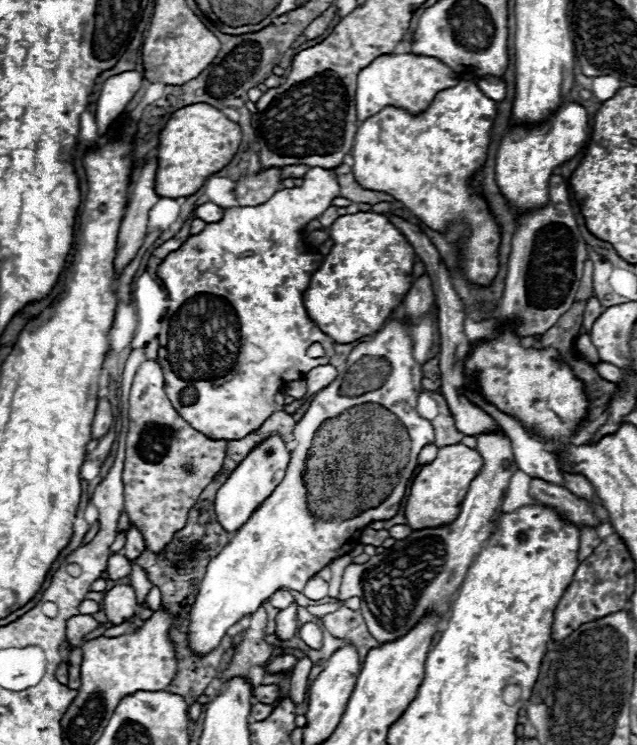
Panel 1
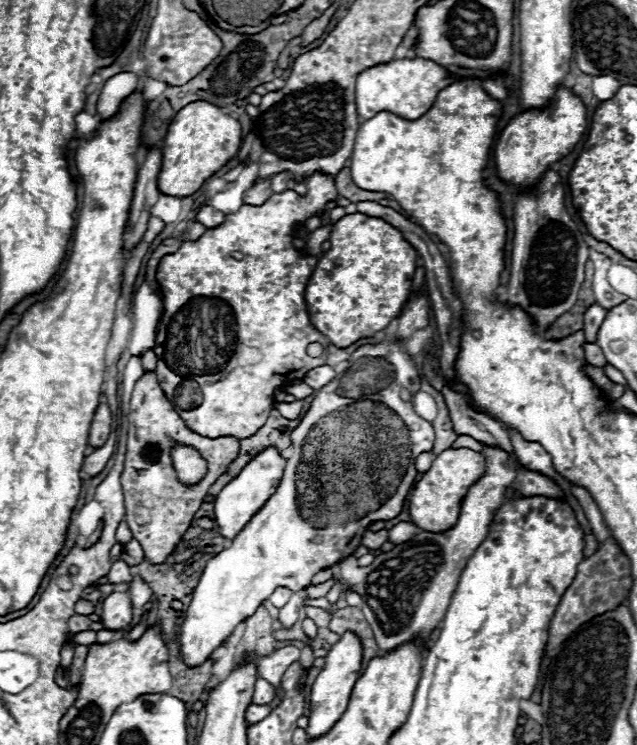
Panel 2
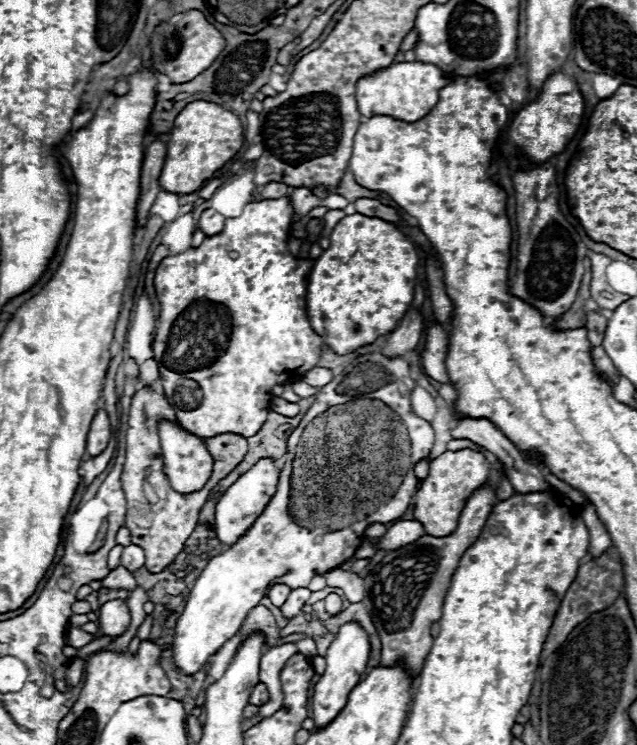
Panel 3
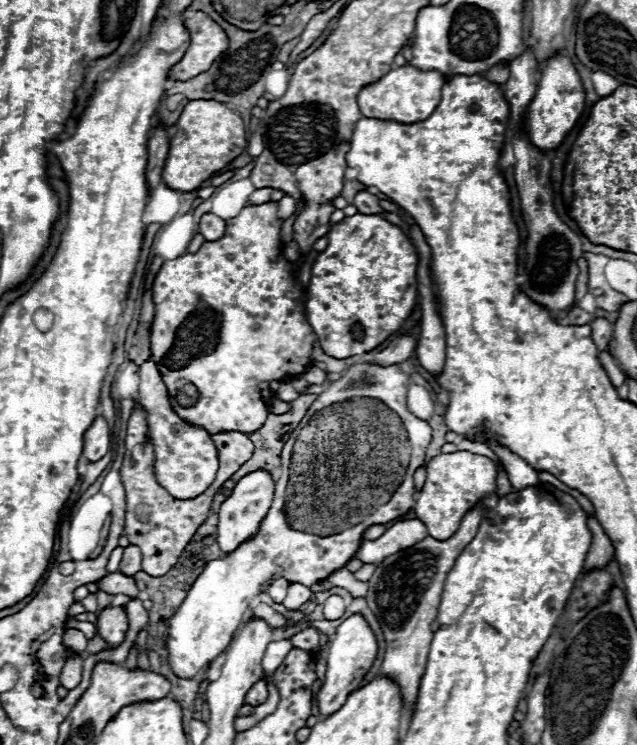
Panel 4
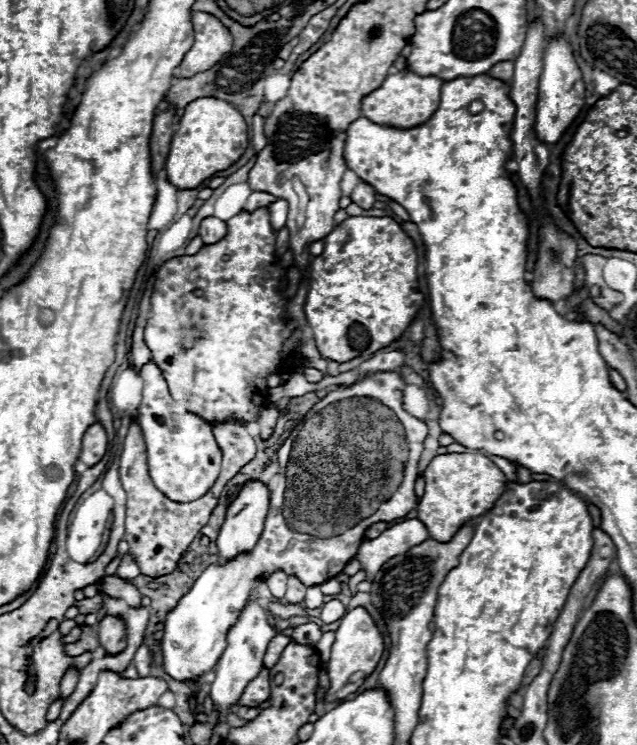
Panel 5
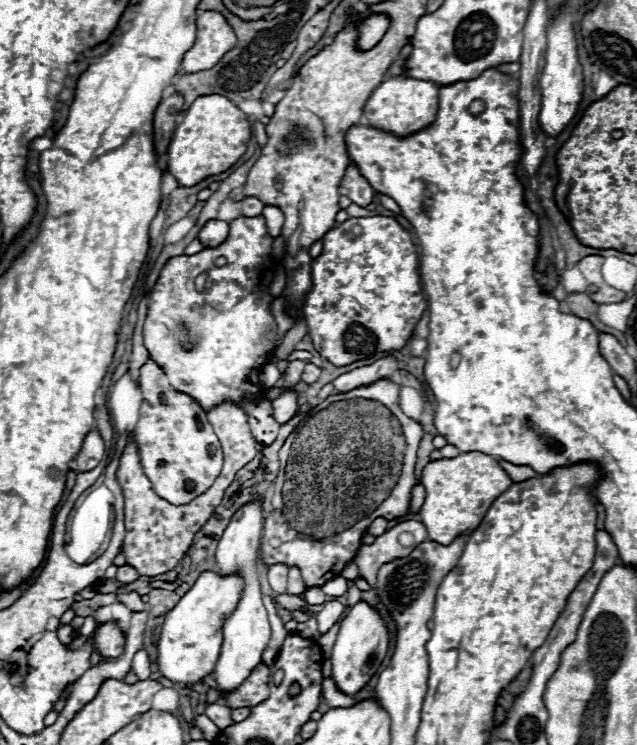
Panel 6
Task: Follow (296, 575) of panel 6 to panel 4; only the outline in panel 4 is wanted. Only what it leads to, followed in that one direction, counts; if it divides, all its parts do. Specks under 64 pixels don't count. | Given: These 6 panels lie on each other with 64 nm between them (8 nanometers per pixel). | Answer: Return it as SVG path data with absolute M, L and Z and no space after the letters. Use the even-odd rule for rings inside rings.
M290 584L288 586L288 596L284 598L284 606L288 610L298 610L304 602L308 602L310 598L310 588L302 586L302 584Z

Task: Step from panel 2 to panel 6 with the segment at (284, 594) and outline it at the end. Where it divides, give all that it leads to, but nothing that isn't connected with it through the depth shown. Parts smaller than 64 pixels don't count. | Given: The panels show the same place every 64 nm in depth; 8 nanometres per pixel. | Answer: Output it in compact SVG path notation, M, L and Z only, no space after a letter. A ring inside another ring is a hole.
M286 564L270 566L268 582L270 582L270 586L272 586L272 590L276 594L284 594L286 592L286 576L288 576L288 566Z

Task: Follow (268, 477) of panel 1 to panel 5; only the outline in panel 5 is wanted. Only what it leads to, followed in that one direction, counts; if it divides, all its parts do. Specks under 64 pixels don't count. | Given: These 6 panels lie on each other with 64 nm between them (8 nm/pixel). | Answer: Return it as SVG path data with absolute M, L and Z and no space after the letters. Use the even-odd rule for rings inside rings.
M246 482L244 488L240 490L238 498L230 504L228 512L226 512L226 520L222 524L222 530L218 534L218 552L220 552L220 558L224 562L228 560L234 560L238 554L242 552L250 552L260 534L262 534L262 526L264 526L264 518L268 514L268 504L270 504L270 494L268 494L268 488L260 482Z

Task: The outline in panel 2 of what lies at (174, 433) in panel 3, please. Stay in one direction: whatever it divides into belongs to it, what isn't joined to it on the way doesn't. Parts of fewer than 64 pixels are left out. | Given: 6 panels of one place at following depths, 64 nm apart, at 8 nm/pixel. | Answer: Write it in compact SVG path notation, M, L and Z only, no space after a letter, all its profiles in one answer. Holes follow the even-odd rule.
M178 444L172 448L170 456L172 456L172 466L176 470L176 476L182 484L192 486L192 484L198 484L206 476L208 464L196 448Z

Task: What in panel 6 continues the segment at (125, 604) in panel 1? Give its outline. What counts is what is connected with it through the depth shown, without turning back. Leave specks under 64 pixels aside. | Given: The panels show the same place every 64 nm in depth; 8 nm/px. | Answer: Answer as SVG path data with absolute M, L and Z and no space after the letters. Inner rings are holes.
M114 622L102 624L94 634L94 648L100 652L102 660L116 658L124 650L124 634Z

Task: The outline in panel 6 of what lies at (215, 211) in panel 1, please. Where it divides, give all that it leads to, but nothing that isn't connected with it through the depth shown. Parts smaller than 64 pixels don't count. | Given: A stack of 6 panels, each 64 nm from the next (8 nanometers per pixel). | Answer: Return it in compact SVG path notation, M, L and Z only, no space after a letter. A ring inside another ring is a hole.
M210 220L208 224L202 226L202 230L198 234L198 240L202 242L204 248L216 248L216 246L220 246L228 238L228 232L230 232L228 222Z

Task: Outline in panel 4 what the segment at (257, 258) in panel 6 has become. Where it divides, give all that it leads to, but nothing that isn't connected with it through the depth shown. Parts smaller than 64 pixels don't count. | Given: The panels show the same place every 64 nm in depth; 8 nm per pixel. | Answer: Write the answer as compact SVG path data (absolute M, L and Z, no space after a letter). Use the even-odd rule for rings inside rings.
M266 202L266 204L258 204L258 206L246 206L236 218L226 220L226 234L216 240L216 242L204 242L202 248L196 254L184 254L180 258L174 260L166 260L160 268L160 272L156 274L154 286L152 286L152 300L154 300L154 320L150 326L150 350L152 350L152 360L158 364L158 370L164 378L164 384L168 388L168 394L172 396L174 402L174 384L184 380L196 386L198 390L198 400L194 406L186 408L186 410L176 410L184 420L188 420L190 424L198 424L202 428L206 428L210 434L216 432L226 432L226 430L238 430L238 432L252 432L262 428L262 424L266 422L268 410L266 410L266 402L272 398L272 390L270 390L270 380L282 380L282 378L290 378L290 376L298 376L302 374L308 364L310 364L310 352L312 352L312 344L316 342L316 336L304 316L304 298L300 292L298 282L294 280L294 270L292 264L284 260L282 256L282 244L280 244L280 224L282 220L276 218L276 208L278 202Z

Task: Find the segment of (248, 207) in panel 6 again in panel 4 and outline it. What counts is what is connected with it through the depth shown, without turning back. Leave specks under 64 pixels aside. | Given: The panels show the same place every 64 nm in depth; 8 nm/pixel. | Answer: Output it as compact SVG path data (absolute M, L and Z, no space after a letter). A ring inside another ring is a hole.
M260 188L260 190L254 190L248 198L248 204L264 204L264 202L276 202L284 196L284 192L280 190L274 190L274 188Z

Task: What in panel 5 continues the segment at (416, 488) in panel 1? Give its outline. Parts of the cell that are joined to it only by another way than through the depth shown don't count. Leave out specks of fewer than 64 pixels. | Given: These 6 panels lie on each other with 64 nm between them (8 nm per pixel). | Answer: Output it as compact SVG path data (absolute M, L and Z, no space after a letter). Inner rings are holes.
M482 452L464 454L440 454L424 470L426 492L420 498L416 510L418 520L424 522L432 540L448 542L470 520L480 518L492 504L504 494L508 478L502 470Z

